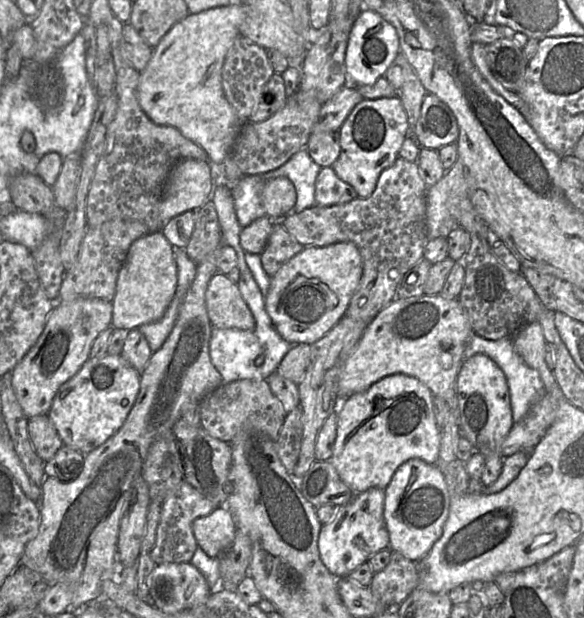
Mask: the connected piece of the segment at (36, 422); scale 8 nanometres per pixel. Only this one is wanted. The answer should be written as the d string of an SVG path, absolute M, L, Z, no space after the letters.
M48 414L29 418L27 427L36 454L44 462L52 459L63 442Z

